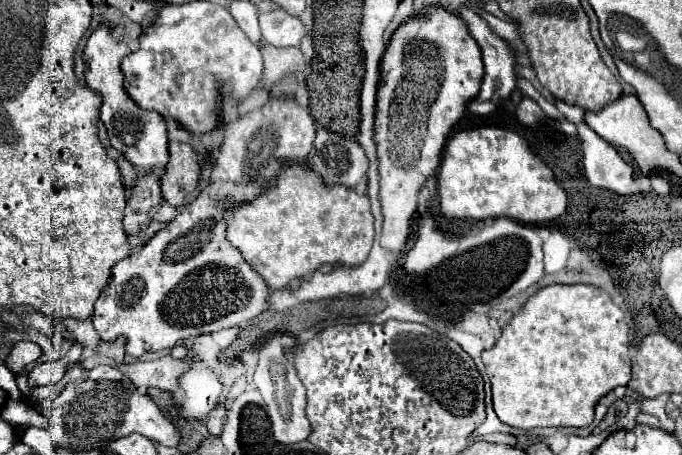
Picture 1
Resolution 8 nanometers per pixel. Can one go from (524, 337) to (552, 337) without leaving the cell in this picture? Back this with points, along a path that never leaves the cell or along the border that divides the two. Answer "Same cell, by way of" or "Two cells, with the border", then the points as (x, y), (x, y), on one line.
Same cell, by way of (532, 346)

